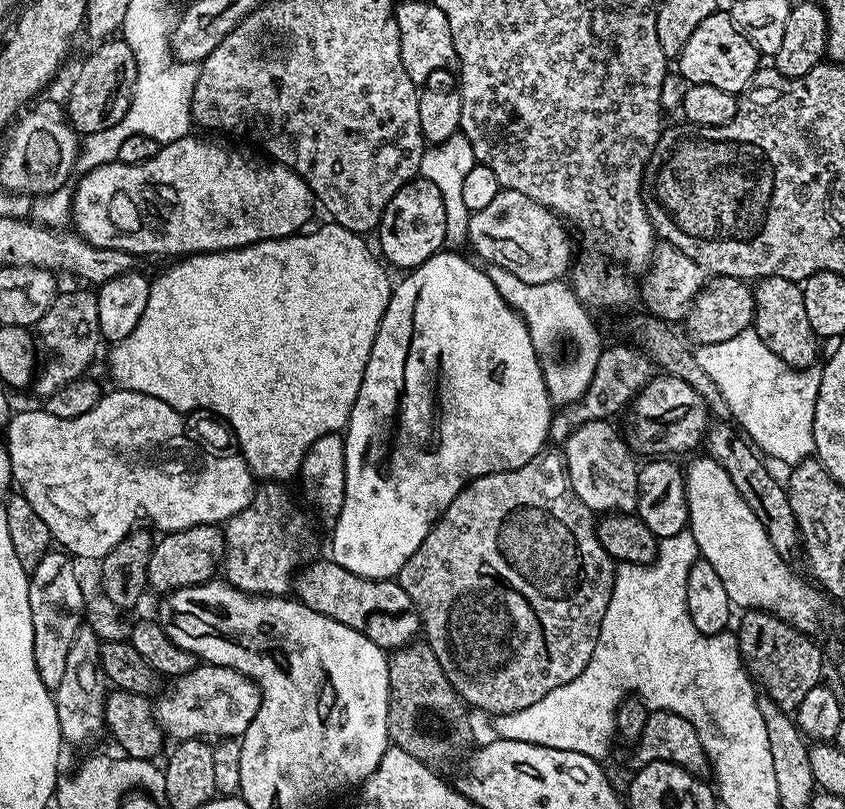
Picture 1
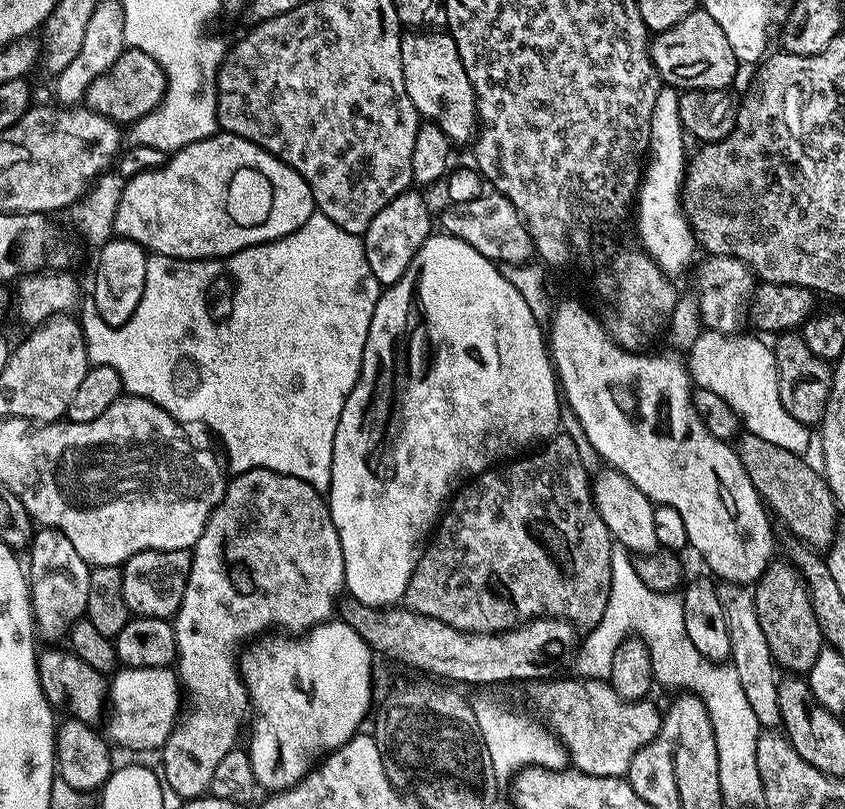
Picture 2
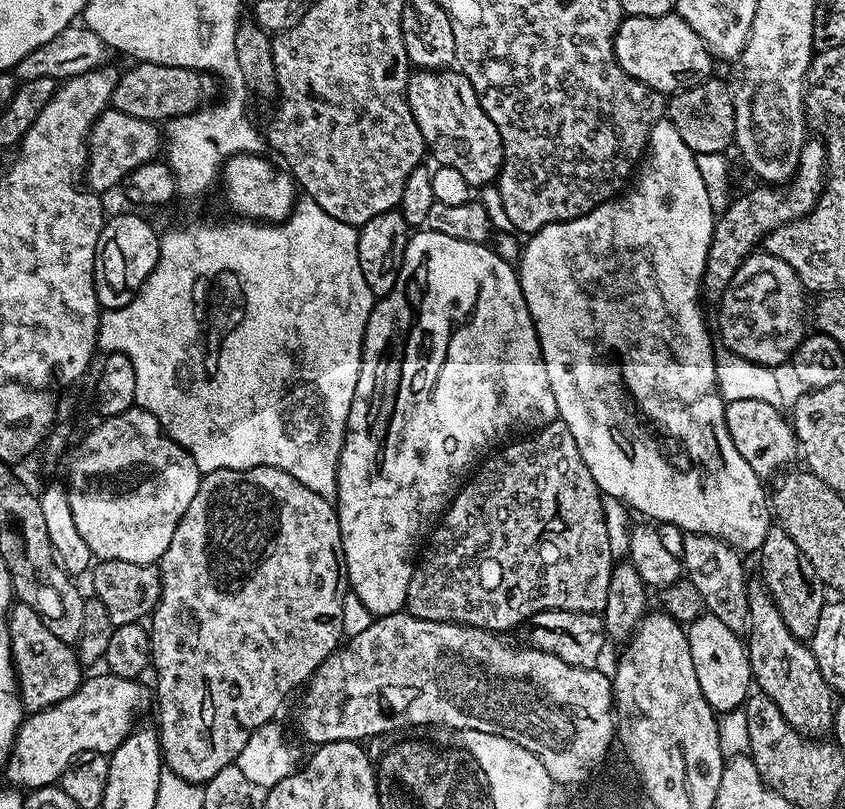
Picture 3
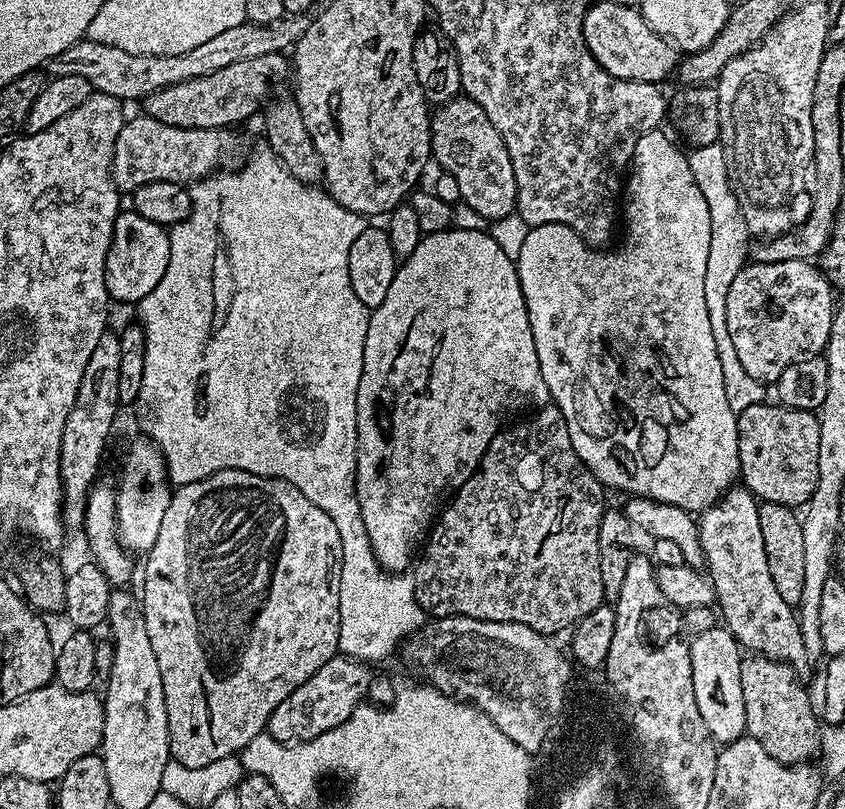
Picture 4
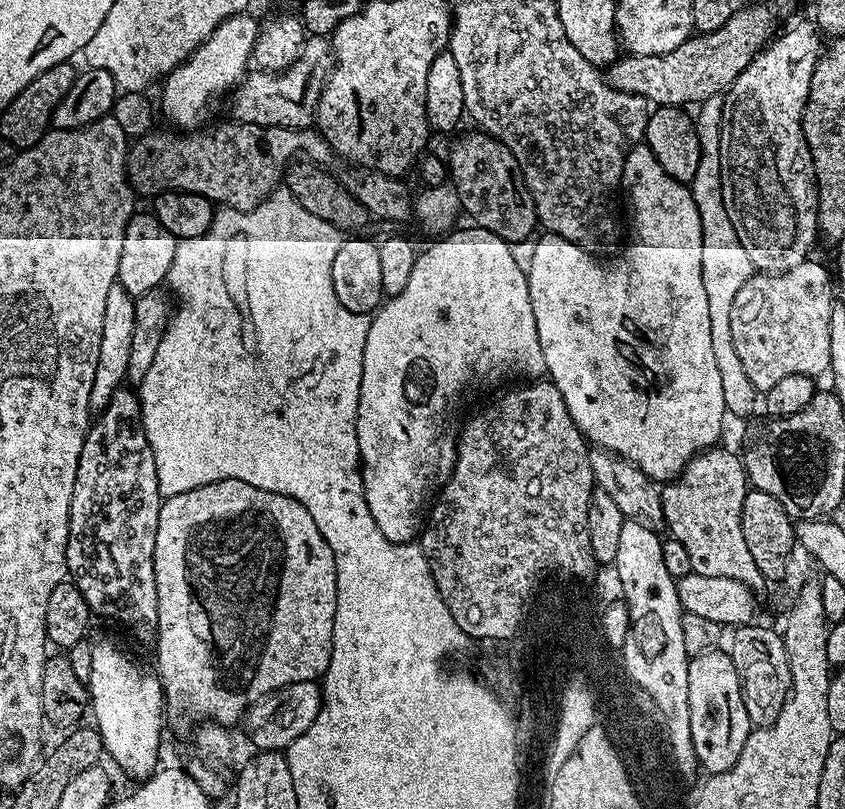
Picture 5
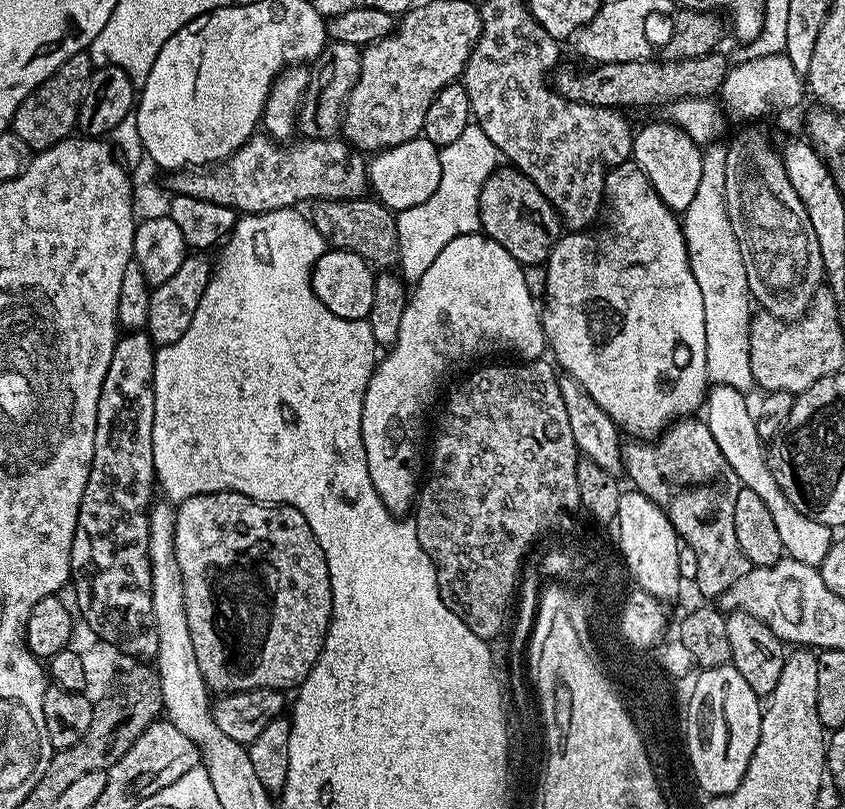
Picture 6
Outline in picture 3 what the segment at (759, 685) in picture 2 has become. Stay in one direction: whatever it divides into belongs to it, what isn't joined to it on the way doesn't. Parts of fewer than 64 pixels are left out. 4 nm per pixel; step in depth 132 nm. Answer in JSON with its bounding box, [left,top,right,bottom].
[682,532,750,634]

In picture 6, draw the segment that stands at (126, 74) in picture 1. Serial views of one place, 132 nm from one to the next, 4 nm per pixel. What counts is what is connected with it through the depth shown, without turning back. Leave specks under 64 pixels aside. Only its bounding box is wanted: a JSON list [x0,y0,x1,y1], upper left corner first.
[298,42,361,140]

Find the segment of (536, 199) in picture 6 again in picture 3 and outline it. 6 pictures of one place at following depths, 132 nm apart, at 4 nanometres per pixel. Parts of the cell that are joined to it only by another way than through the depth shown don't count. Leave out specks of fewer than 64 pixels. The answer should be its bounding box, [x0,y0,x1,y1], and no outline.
[408,70,504,190]

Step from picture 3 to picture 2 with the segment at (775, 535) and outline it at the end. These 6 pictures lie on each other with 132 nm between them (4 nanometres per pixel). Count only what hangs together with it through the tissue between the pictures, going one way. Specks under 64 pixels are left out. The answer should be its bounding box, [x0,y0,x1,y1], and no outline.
[752,559,826,674]

